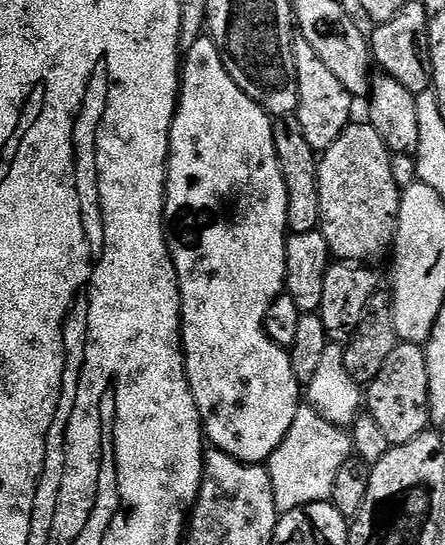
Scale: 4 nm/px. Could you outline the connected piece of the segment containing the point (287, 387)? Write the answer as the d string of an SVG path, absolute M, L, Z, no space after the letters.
M199 37L193 45L185 48L184 58L180 63L180 94L178 110L174 113L170 130L170 161L166 165L166 241L170 245L170 256L178 274L180 297L182 298L182 353L186 357L186 376L192 397L196 401L196 409L202 418L202 430L205 438L210 439L217 450L242 463L265 464L270 455L284 441L288 429L292 429L292 421L296 421L296 413L300 406L300 385L296 381L296 373L292 373L292 361L289 350L276 345L266 332L266 314L279 295L283 294L286 285L286 241L288 232L288 193L284 185L284 177L280 173L280 161L276 157L274 144L274 125L271 116L264 108L256 105L232 77L228 77L228 69L224 69L224 61L220 61L220 53L213 39Z

